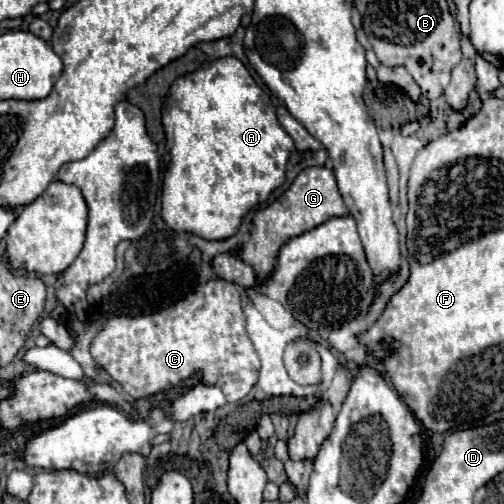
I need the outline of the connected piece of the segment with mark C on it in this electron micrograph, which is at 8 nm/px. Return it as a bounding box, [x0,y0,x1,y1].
[91,280,259,402]

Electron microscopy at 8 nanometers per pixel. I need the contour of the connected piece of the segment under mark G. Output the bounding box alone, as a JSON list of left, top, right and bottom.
[241,166,349,278]

